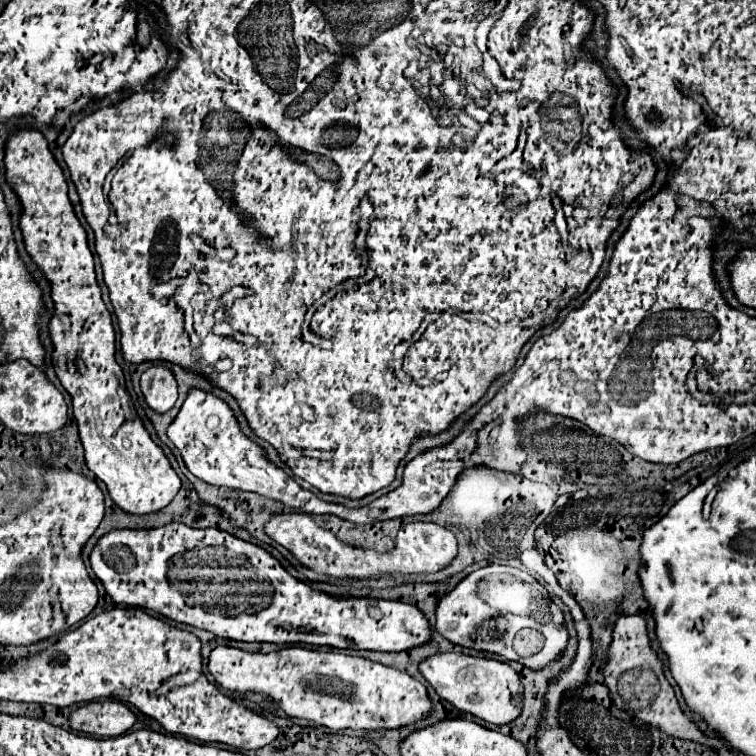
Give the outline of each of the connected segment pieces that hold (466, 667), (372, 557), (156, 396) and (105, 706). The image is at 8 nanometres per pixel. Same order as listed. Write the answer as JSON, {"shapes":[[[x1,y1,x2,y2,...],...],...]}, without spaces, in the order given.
{"shapes":[[[437,653,419,665,421,675,433,685,437,695,461,713,471,713,487,723,505,725,521,715,523,683,515,669,487,657,469,657,459,653]],[[282,513,271,518,265,524,265,535,275,543,283,545,293,553,293,557,317,573,329,575,331,580,339,579,379,579,383,575,415,575,437,573,445,569,457,557,457,539,455,535,435,523,409,523,397,535,397,545,389,553,377,553,371,549,351,547,339,541,331,531,321,529,309,515,303,513]],[[151,367,141,375,141,393,153,411,167,413,177,401,177,381,167,367]],[[93,701,69,715,69,727,73,731,89,733,95,737,117,737,131,729,135,715,115,701]]]}

